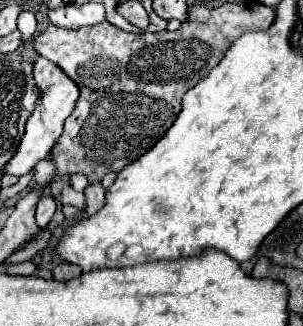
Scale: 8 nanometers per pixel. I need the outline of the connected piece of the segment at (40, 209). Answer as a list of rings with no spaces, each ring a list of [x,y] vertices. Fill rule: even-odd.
[[[41,196],[39,204],[37,204],[37,216],[35,216],[39,228],[47,228],[49,226],[49,222],[53,220],[55,208],[57,206],[55,206],[55,200],[51,196]]]

